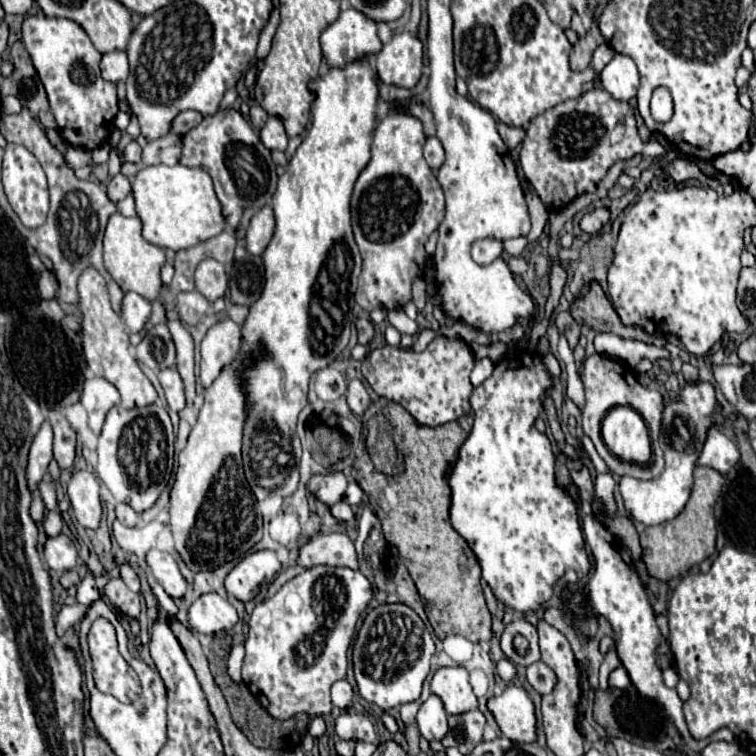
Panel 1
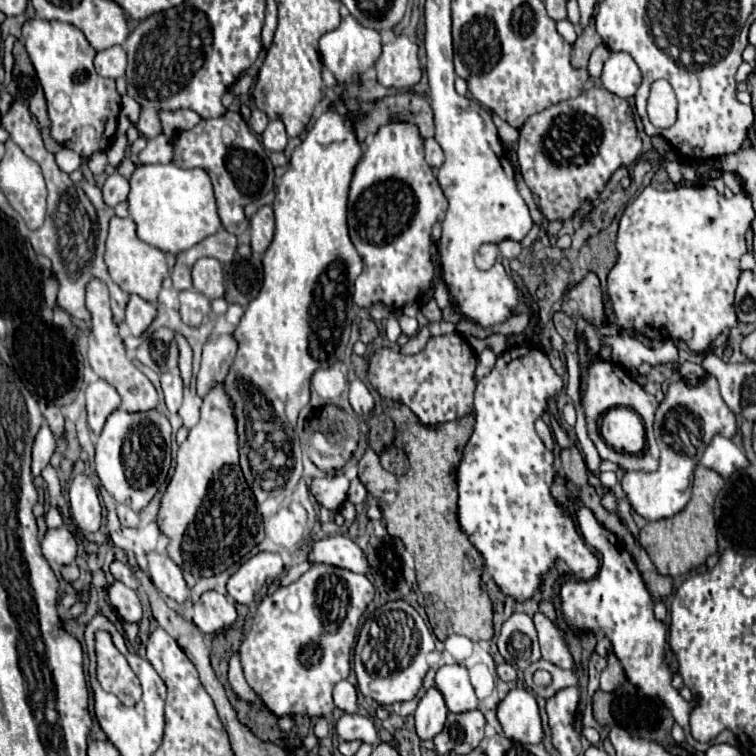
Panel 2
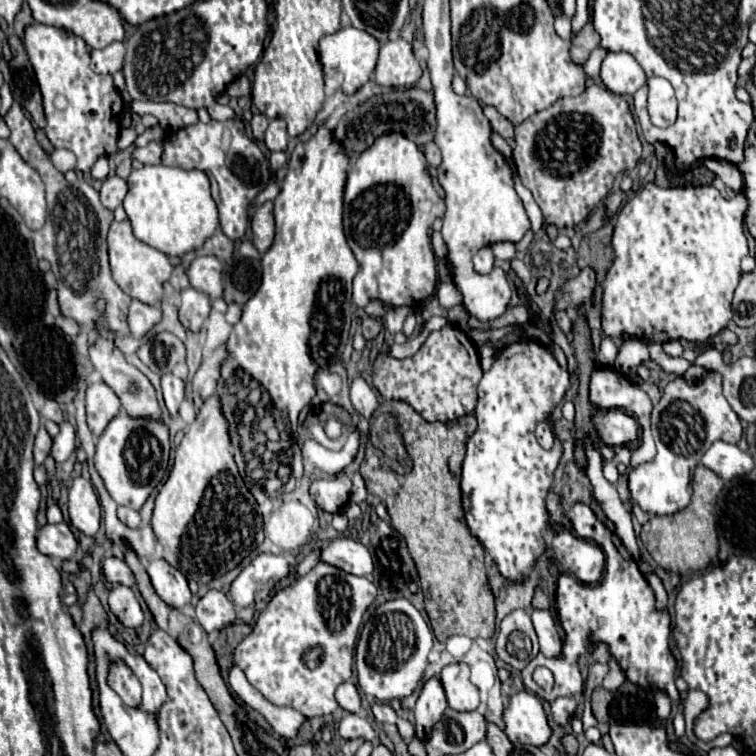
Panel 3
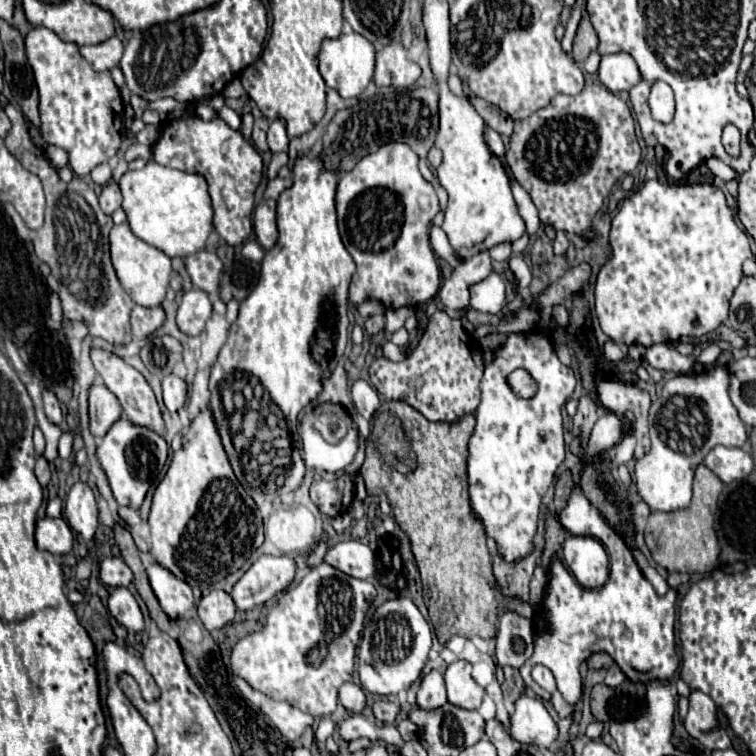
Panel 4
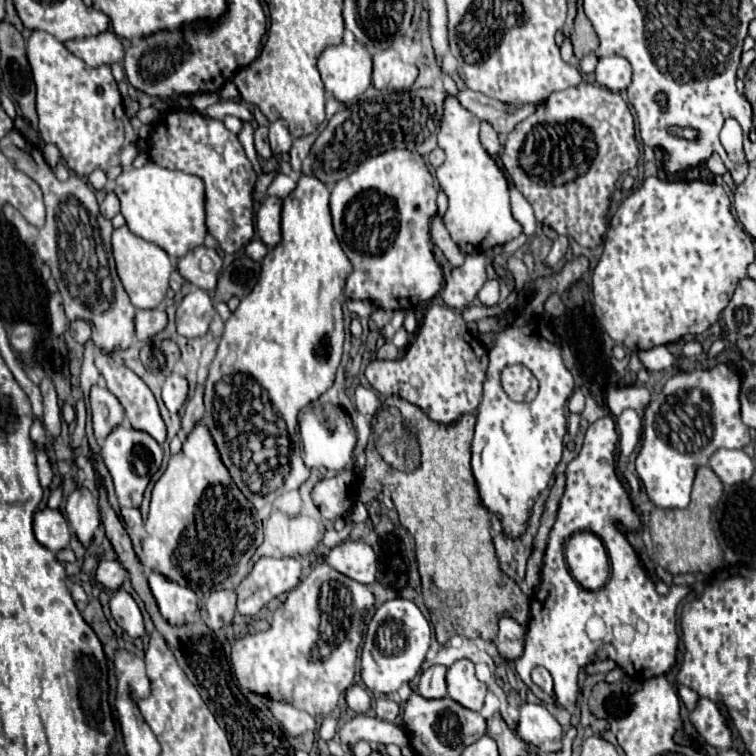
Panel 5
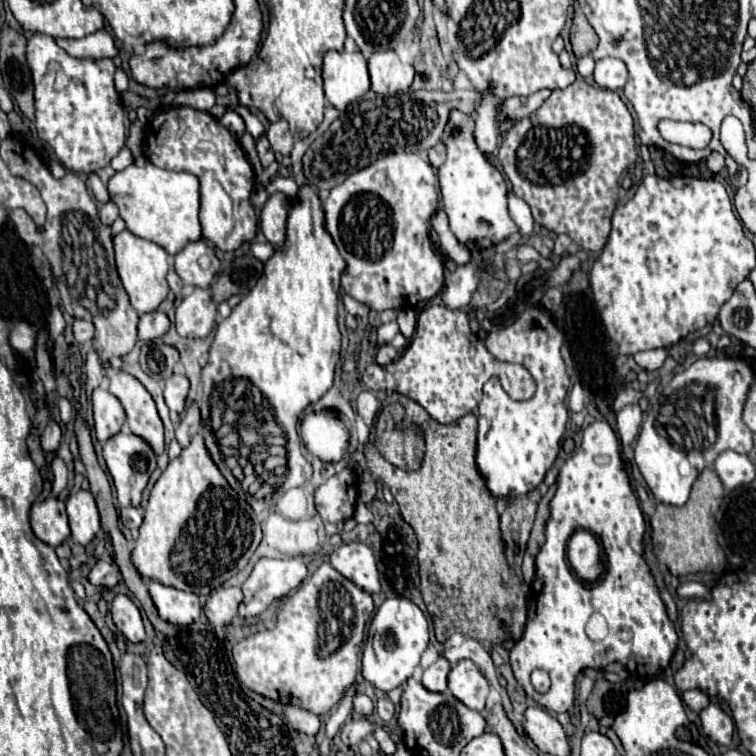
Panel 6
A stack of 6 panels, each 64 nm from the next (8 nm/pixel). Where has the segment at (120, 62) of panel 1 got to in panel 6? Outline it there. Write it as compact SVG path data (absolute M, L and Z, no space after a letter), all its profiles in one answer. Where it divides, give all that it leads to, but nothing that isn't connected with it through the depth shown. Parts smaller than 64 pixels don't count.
M106 30L88 34L80 40L64 40L64 38L54 38L60 48L64 48L70 56L74 58L114 58L118 54L112 36Z

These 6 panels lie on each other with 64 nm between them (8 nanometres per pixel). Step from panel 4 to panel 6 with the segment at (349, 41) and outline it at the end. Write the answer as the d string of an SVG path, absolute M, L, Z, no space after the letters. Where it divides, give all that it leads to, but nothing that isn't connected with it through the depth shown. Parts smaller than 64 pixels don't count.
M328 52L322 66L324 92L330 106L346 110L356 98L370 90L370 76L366 58L356 52Z

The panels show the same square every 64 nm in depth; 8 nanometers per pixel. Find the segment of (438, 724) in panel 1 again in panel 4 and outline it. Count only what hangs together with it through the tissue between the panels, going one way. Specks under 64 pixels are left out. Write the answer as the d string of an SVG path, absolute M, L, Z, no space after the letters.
M430 670L420 682L416 704L424 710L430 710L430 708L438 708L446 702L448 702L448 698L446 698L444 676L440 670Z

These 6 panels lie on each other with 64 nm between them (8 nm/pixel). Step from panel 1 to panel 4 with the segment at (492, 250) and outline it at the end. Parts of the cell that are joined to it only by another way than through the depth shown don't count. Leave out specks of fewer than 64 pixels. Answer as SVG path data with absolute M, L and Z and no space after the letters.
M484 250L470 260L464 260L460 266L454 268L452 276L444 280L438 296L446 310L466 310L470 304L470 286L484 280L490 272L490 254Z

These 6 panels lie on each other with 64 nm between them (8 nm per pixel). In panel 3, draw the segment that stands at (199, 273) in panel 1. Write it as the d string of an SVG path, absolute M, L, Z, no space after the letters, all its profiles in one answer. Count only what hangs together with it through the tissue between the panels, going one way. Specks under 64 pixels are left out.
M196 256L188 266L192 288L208 294L210 298L222 296L222 264L216 256Z

